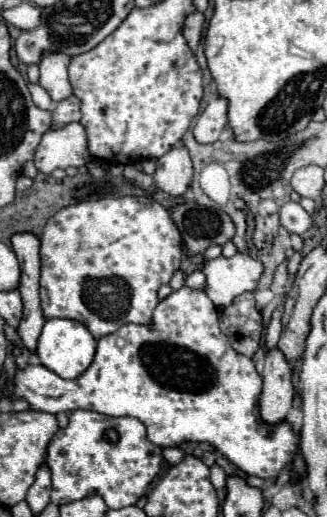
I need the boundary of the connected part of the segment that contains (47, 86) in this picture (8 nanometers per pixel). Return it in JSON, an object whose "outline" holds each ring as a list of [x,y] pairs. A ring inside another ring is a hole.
{"outline":[[[45,51],[41,55],[39,85],[49,93],[55,103],[73,95],[73,87],[69,81],[69,63],[71,57],[59,51]]]}

